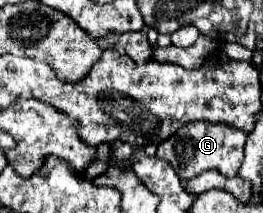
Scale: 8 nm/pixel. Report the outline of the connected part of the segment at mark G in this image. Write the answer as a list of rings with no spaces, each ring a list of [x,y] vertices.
[[[189,122],[189,126],[181,126],[173,138],[167,138],[157,148],[157,158],[167,160],[183,181],[190,180],[207,170],[217,170],[223,176],[235,176],[243,162],[243,146],[247,134],[245,130],[237,130],[225,124],[211,122]]]

